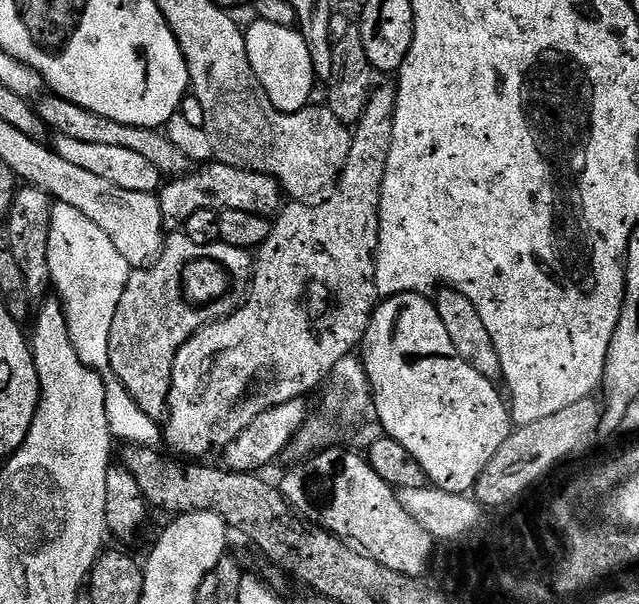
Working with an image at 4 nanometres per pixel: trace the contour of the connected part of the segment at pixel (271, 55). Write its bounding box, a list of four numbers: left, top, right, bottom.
[245,20,315,114]

